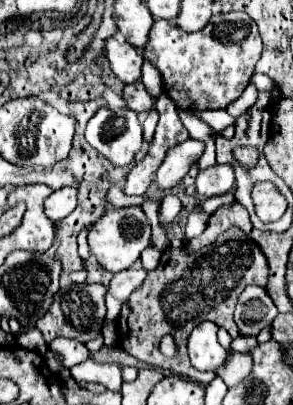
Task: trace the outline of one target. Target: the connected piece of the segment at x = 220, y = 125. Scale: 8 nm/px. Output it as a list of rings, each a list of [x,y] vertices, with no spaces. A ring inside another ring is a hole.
[[[224,109],[206,110],[200,112],[199,116],[217,133],[220,133],[229,125],[234,125],[236,122],[236,118],[229,115]]]

